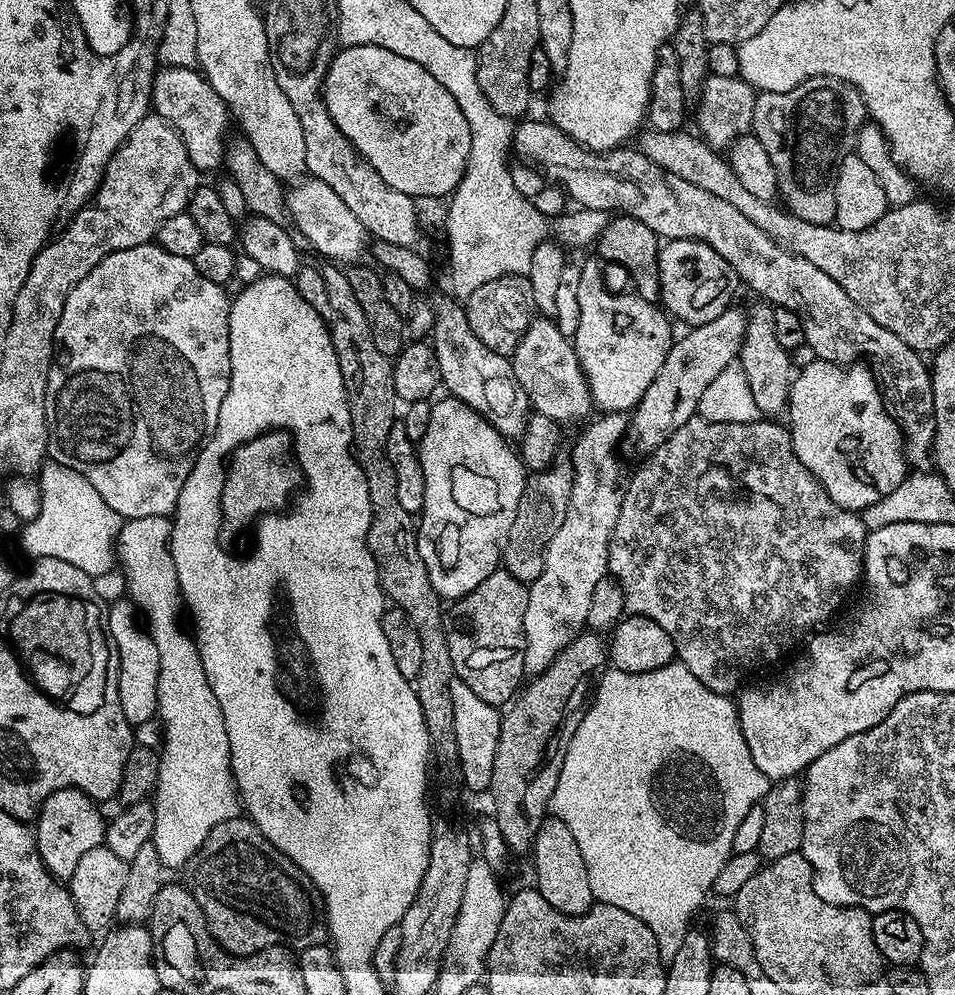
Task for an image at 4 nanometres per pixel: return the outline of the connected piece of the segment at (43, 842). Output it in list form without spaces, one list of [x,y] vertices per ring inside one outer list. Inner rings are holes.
[[[63,788],[44,799],[36,818],[36,845],[46,870],[55,880],[72,879],[79,860],[89,850],[101,847],[106,840],[106,816],[99,812],[97,801],[77,788]]]

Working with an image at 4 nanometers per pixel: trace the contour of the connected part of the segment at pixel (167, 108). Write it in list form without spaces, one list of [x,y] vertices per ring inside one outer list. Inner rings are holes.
[[[161,67],[152,77],[150,108],[182,138],[190,162],[197,172],[207,174],[225,163],[224,135],[230,125],[230,113],[210,82],[196,68]]]

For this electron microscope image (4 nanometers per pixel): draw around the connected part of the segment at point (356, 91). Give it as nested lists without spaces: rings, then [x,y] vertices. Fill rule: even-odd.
[[[349,44],[341,47],[336,55],[332,57],[332,64],[324,79],[324,105],[330,114],[330,118],[338,126],[340,133],[351,142],[362,159],[367,160],[368,165],[382,178],[386,186],[392,188],[392,182],[450,182],[450,172],[464,172],[468,166],[468,155],[472,149],[470,138],[470,122],[466,122],[466,114],[462,114],[462,106],[454,102],[454,94],[430,74],[418,62],[410,62],[410,58],[402,58],[402,54],[394,54],[394,50],[386,50],[382,46],[373,44]]]

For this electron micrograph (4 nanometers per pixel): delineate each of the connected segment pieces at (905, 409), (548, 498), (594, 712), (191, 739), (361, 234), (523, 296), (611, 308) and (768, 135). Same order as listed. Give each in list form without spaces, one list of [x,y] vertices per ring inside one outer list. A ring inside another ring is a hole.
[[[524,118],[515,125],[512,134],[512,152],[520,155],[521,161],[538,166],[540,171],[553,185],[564,189],[567,199],[573,200],[573,205],[590,210],[602,210],[609,214],[633,216],[638,222],[646,222],[650,230],[658,238],[669,240],[700,240],[709,244],[736,272],[741,281],[744,280],[758,292],[768,304],[776,308],[785,308],[802,318],[804,342],[810,349],[811,355],[821,360],[828,360],[832,364],[845,366],[855,365],[865,356],[869,360],[871,371],[874,373],[884,397],[884,403],[892,417],[904,433],[906,443],[906,459],[913,469],[928,470],[934,464],[934,441],[936,439],[936,415],[934,414],[934,394],[932,393],[932,373],[925,357],[915,352],[898,334],[886,330],[886,326],[878,326],[830,274],[818,270],[814,262],[806,262],[806,258],[796,256],[786,250],[774,238],[770,238],[746,214],[738,214],[730,202],[702,190],[702,186],[694,186],[694,182],[686,182],[686,178],[663,172],[649,156],[632,146],[621,146],[610,152],[592,152],[583,148],[573,136],[567,136],[556,124],[544,120],[528,120]]]
[[[557,463],[542,472],[532,472],[525,479],[524,493],[518,502],[518,514],[514,514],[514,526],[510,526],[502,549],[502,564],[514,578],[531,582],[542,574],[546,546],[550,538],[562,526],[566,518],[566,506],[570,506],[572,469],[567,463]]]
[[[673,662],[649,672],[623,672],[609,667],[603,675],[595,681],[590,703],[580,719],[574,738],[570,738],[570,746],[562,762],[562,774],[552,795],[550,812],[555,819],[570,826],[570,834],[574,834],[578,850],[582,850],[582,858],[586,862],[592,887],[593,901],[618,906],[618,910],[626,910],[626,914],[642,918],[642,922],[646,922],[646,926],[650,926],[650,930],[654,930],[658,938],[660,957],[665,962],[670,962],[682,947],[682,938],[686,938],[686,934],[690,931],[691,924],[688,923],[691,922],[692,915],[699,910],[700,903],[710,896],[715,886],[715,879],[734,855],[732,851],[734,830],[738,830],[742,818],[746,818],[750,809],[757,807],[763,801],[765,794],[768,793],[770,781],[766,774],[762,774],[762,770],[758,770],[758,766],[754,766],[754,758],[750,758],[750,746],[746,746],[746,738],[742,738],[735,703],[725,693],[702,686],[702,682],[698,682],[698,678],[690,674],[685,664]]]
[[[155,516],[154,518],[134,518],[133,520],[124,520],[120,525],[120,532],[116,536],[116,546],[114,549],[115,559],[118,561],[118,568],[124,571],[124,580],[128,583],[127,595],[133,604],[142,613],[146,621],[146,631],[151,636],[154,646],[158,650],[158,720],[163,727],[162,751],[160,752],[160,773],[154,793],[154,834],[150,843],[158,850],[158,858],[162,858],[165,869],[172,868],[183,869],[188,861],[195,856],[196,851],[202,846],[202,842],[222,822],[234,818],[241,811],[242,805],[240,797],[236,791],[236,780],[232,777],[232,763],[230,762],[230,742],[226,738],[226,722],[222,718],[222,710],[218,706],[218,698],[214,698],[214,690],[210,690],[210,682],[206,678],[206,670],[202,670],[200,661],[200,652],[196,648],[196,641],[191,635],[180,632],[180,608],[182,612],[182,597],[180,594],[180,580],[176,577],[176,563],[172,560],[172,549],[170,541],[172,539],[172,521],[166,516]]]
[[[304,178],[293,188],[296,189],[287,193],[286,205],[291,223],[296,223],[295,231],[306,237],[308,248],[321,252],[325,261],[339,262],[344,266],[363,261],[360,259],[369,251],[370,236],[365,232],[362,222],[354,218],[350,206],[346,206],[346,202],[342,202],[342,198],[338,198],[338,194],[334,194],[334,190],[330,190],[330,186],[326,186],[326,182],[321,180]]]
[[[503,276],[484,282],[473,294],[465,297],[464,309],[478,340],[494,353],[506,357],[511,357],[521,334],[529,327],[536,312],[530,281],[521,276]]]
[[[588,260],[580,268],[580,317],[574,337],[576,357],[580,359],[592,391],[593,405],[604,412],[627,413],[635,409],[650,382],[654,382],[658,370],[662,370],[662,362],[666,362],[666,354],[672,349],[674,335],[668,325],[669,317],[653,301],[644,300],[639,294],[619,296],[611,292],[600,273],[601,261],[596,260]]]
[[[810,76],[798,86],[785,92],[760,92],[754,104],[751,131],[766,146],[770,166],[778,178],[779,199],[785,200],[792,215],[811,224],[831,225],[836,218],[836,179],[838,170],[847,156],[853,155],[856,139],[869,119],[864,95],[853,84],[833,76]]]

